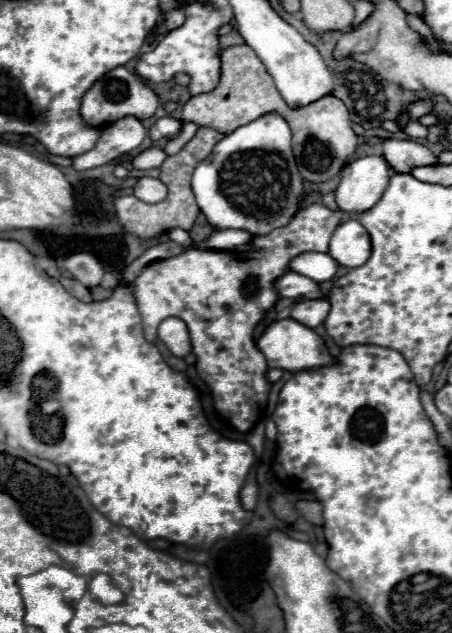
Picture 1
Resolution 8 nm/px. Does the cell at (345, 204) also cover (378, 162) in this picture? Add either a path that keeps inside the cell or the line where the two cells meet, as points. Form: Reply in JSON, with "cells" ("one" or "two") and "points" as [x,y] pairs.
{"cells":"one","points":[[372,180]]}

